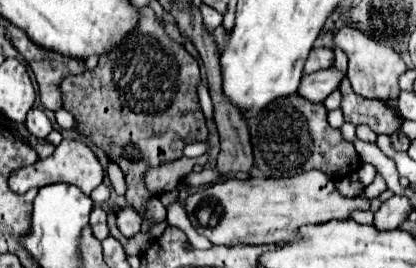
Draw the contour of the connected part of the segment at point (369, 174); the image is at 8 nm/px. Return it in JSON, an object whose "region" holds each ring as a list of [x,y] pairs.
{"region":[[[363,164],[363,166],[359,168],[359,172],[357,172],[359,180],[363,182],[363,186],[369,186],[369,184],[373,182],[375,174],[377,174],[377,170],[375,170],[375,166],[371,166],[371,164]]]}

